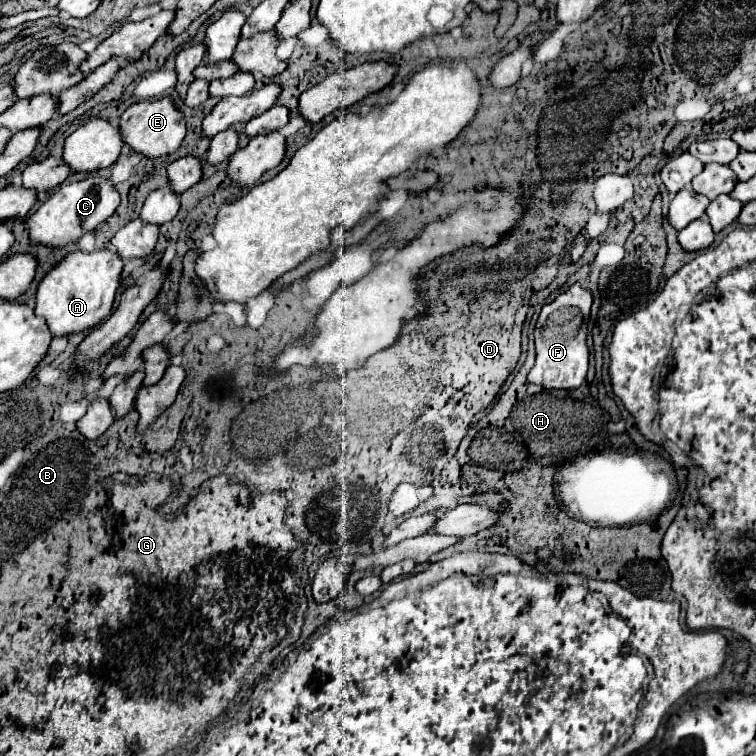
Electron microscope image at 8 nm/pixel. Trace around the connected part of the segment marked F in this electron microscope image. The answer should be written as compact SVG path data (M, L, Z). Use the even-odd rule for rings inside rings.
M574 283L568 291L544 305L536 323L536 365L528 373L528 381L546 389L578 389L588 373L588 321L592 307L592 291Z

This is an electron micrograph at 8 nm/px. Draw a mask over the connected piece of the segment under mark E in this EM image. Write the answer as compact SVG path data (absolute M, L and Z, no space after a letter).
M170 99L140 101L140 103L130 105L122 113L122 117L118 121L118 129L120 129L124 145L132 153L138 153L146 159L158 159L158 157L174 153L180 147L180 143L186 135L186 121L184 121L184 115L172 105Z

